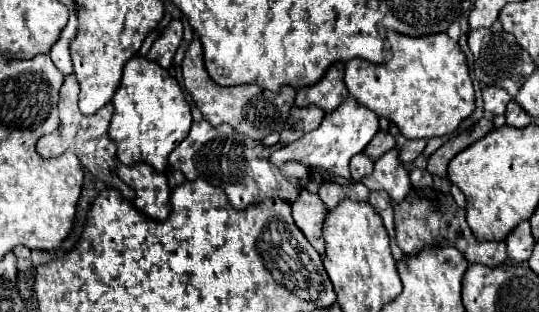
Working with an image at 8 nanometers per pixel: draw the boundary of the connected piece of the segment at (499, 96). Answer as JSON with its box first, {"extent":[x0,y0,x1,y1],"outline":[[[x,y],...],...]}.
{"extent":[483,87,511,115],"outline":[[[487,87],[483,91],[483,103],[485,103],[487,115],[503,115],[509,101],[511,101],[509,93],[499,89],[499,87]]]}

